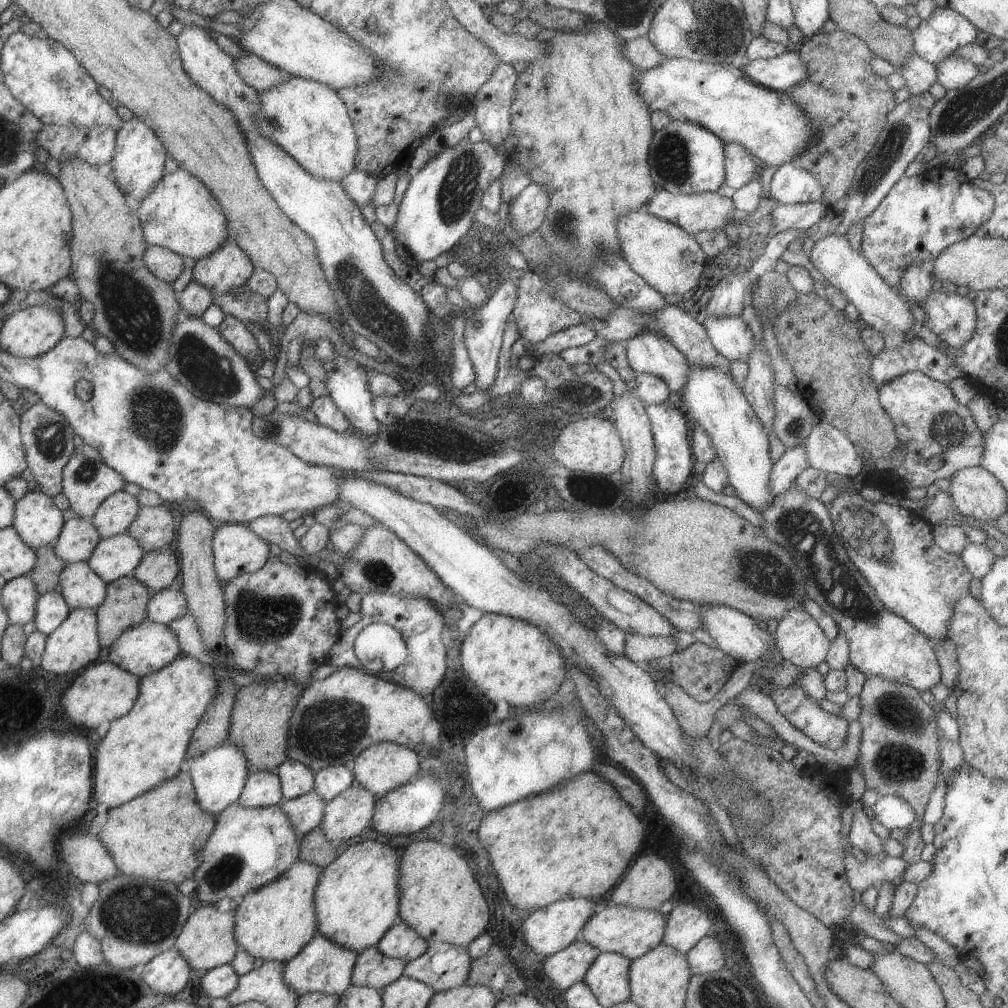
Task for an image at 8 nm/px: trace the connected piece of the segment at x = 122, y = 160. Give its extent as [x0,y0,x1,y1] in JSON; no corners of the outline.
[111,118,167,202]

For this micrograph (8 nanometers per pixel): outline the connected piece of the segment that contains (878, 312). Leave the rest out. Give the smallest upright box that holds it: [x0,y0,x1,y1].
[809,234,915,348]

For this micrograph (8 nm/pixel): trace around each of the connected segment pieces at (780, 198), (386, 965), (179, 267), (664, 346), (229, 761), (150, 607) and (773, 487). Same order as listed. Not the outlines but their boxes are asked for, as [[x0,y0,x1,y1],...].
[[769,162,823,206],[351,946,407,990],[143,246,187,284],[623,332,689,400],[183,736,251,816],[147,588,189,626],[769,446,809,498]]

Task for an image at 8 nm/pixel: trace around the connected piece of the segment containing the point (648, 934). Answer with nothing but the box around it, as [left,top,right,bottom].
[579,906,667,962]

